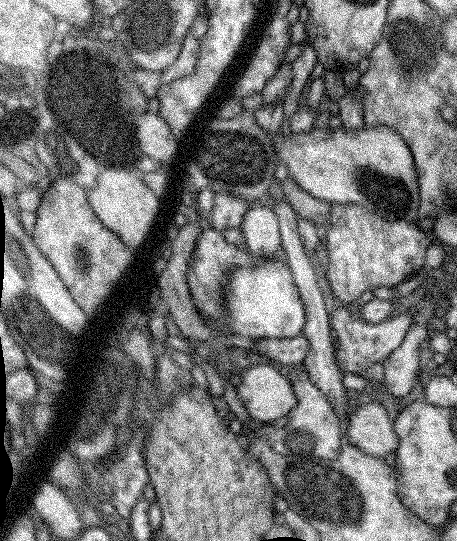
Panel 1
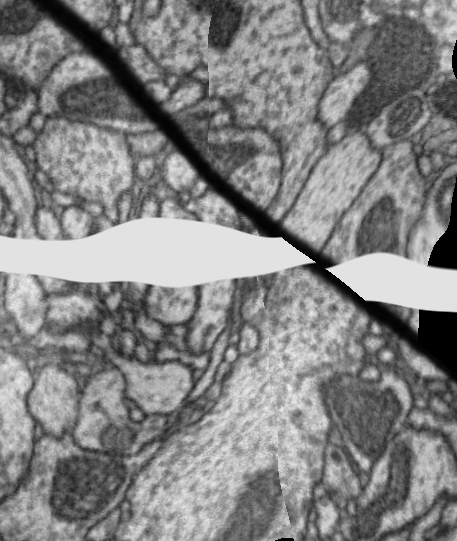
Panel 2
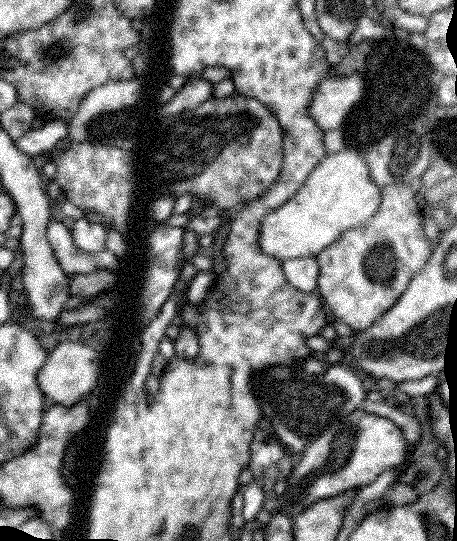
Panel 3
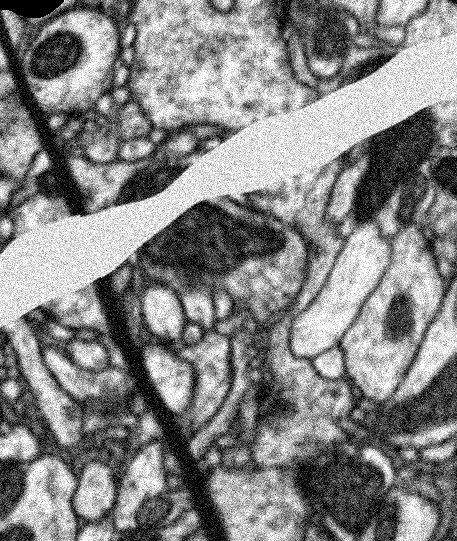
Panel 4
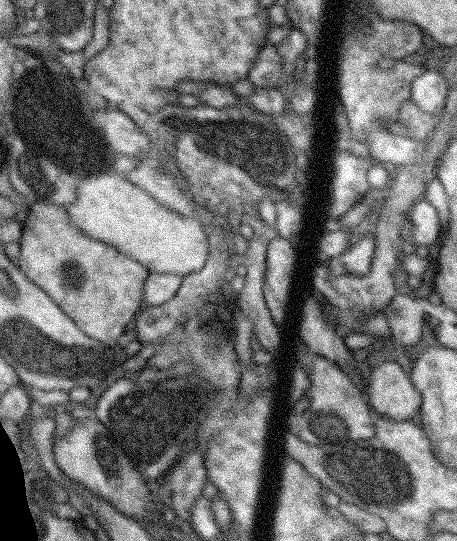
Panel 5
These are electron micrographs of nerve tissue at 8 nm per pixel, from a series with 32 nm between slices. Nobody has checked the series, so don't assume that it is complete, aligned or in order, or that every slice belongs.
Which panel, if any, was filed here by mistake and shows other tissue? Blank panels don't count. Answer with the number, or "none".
none

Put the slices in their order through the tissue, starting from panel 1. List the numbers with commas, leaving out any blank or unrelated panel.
1, 5, 4, 3, 2

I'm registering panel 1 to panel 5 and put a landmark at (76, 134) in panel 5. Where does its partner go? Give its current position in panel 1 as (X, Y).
(107, 125)

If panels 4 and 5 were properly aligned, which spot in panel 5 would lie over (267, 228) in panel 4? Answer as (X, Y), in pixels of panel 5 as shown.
(174, 118)

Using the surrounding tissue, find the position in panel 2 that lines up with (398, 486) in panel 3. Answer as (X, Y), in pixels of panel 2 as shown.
(453, 506)

